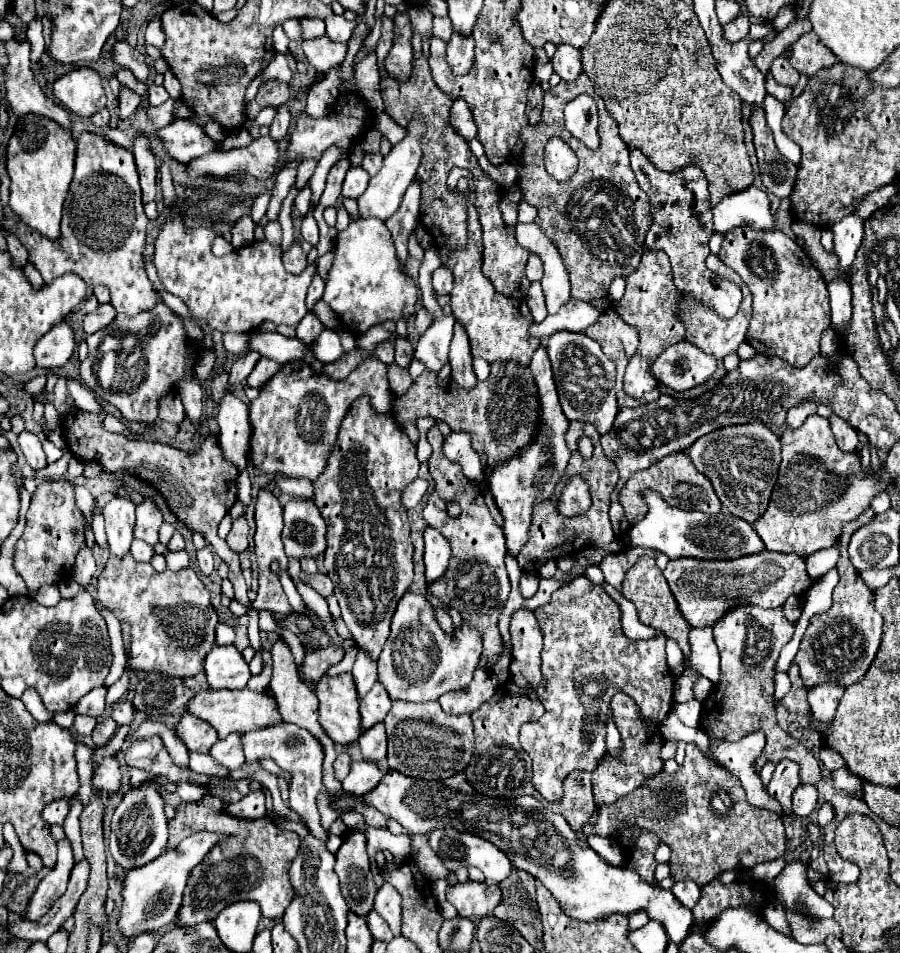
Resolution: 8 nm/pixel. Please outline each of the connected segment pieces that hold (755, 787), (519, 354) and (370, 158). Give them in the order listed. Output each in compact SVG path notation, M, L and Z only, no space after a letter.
M756 731L746 735L738 743L728 743L728 741L710 741L710 749L716 755L718 761L722 761L732 775L736 775L744 787L744 793L748 795L748 803L754 807L770 809L772 813L784 817L780 803L772 799L764 789L760 775L754 771L754 761L762 753L766 741L764 733Z
M470 187L466 199L466 231L468 243L464 249L438 249L442 267L450 269L454 275L454 287L450 291L450 307L456 321L466 329L470 337L470 349L474 357L482 357L488 363L494 361L518 361L528 365L532 353L540 347L538 339L528 335L528 327L532 325L528 307L520 299L510 299L494 291L492 283L480 273L482 267L482 227L478 223L478 213L474 209L474 189Z
M374 153L374 155L364 155L364 161L362 161L362 169L368 171L368 175L376 175L380 171L380 165L382 165L382 155L380 153Z

